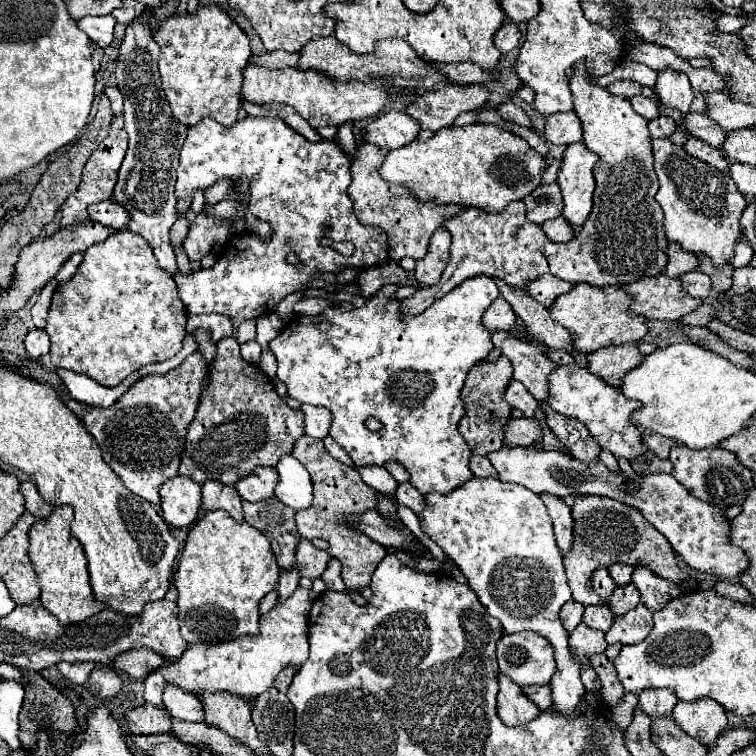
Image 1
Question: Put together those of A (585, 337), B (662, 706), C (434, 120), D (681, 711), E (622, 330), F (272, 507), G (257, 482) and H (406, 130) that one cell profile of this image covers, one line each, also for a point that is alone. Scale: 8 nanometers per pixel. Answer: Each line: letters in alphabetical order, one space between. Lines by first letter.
A E
B
C
D
F
G
H

